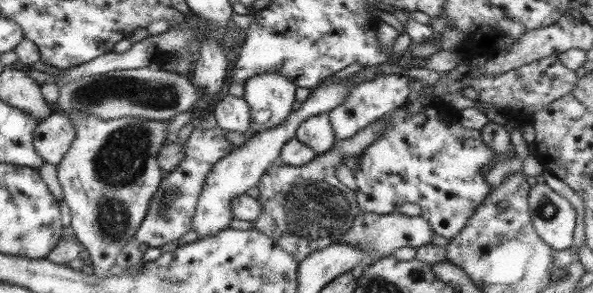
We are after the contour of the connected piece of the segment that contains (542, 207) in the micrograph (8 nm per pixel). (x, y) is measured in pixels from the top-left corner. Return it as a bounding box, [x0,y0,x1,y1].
[527,183,576,249]

